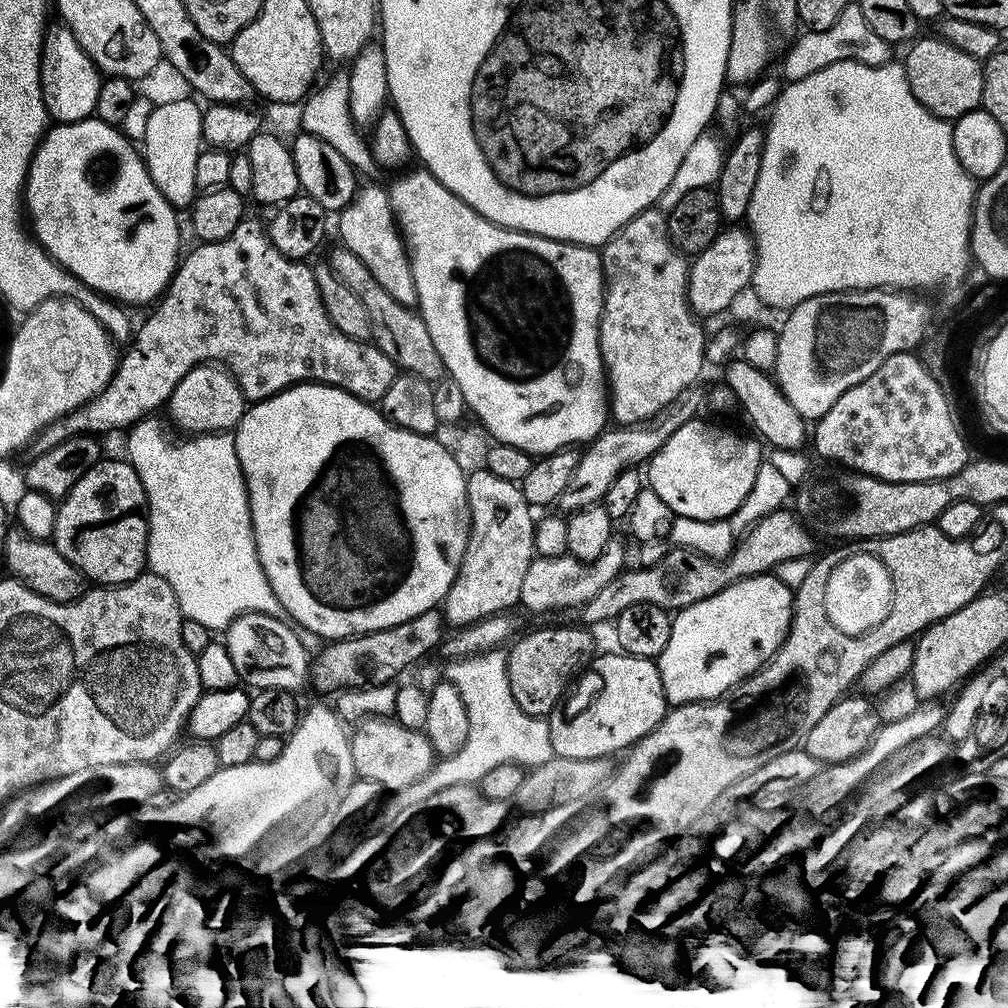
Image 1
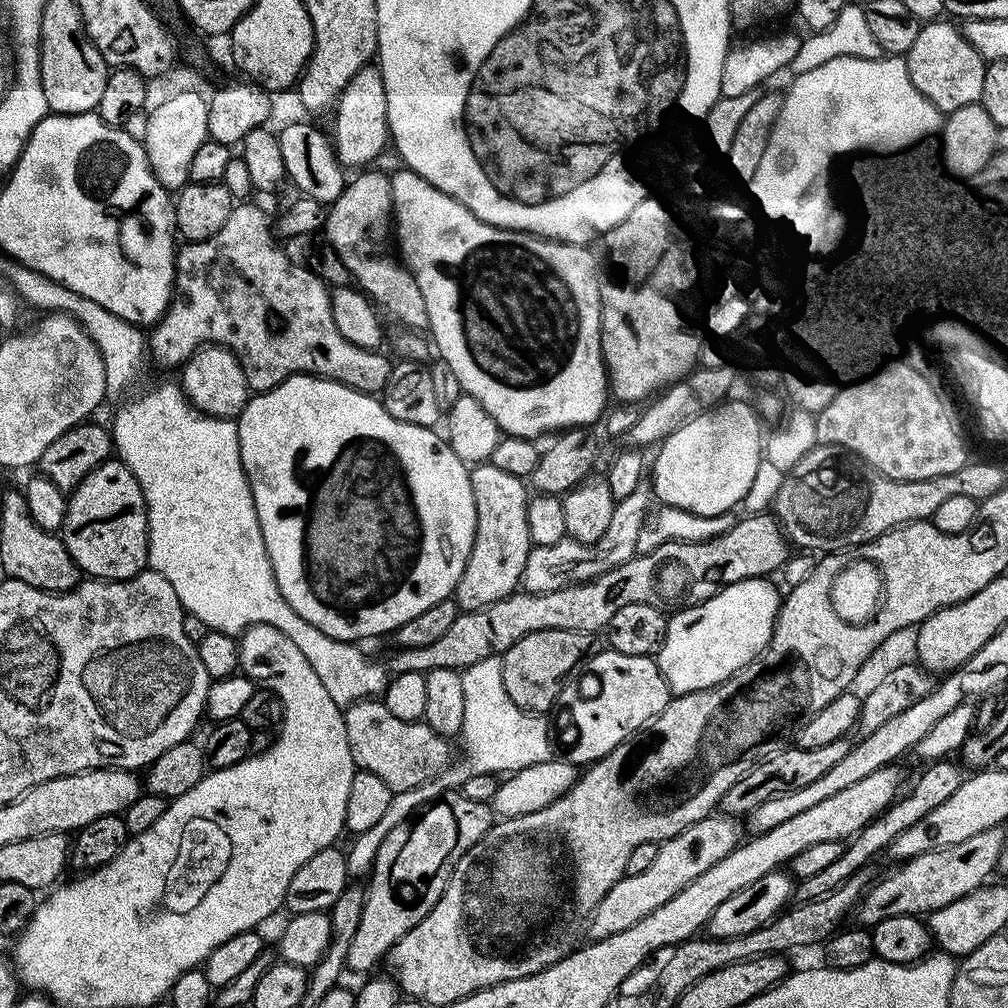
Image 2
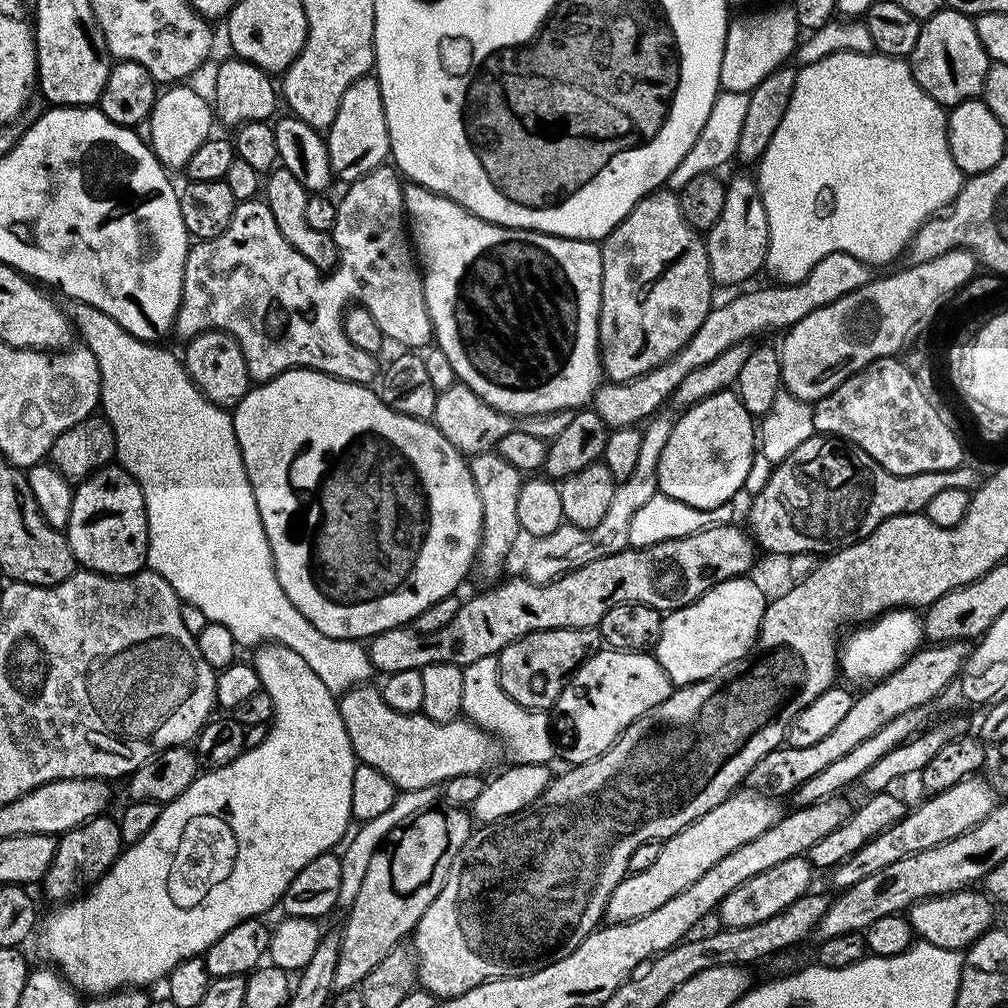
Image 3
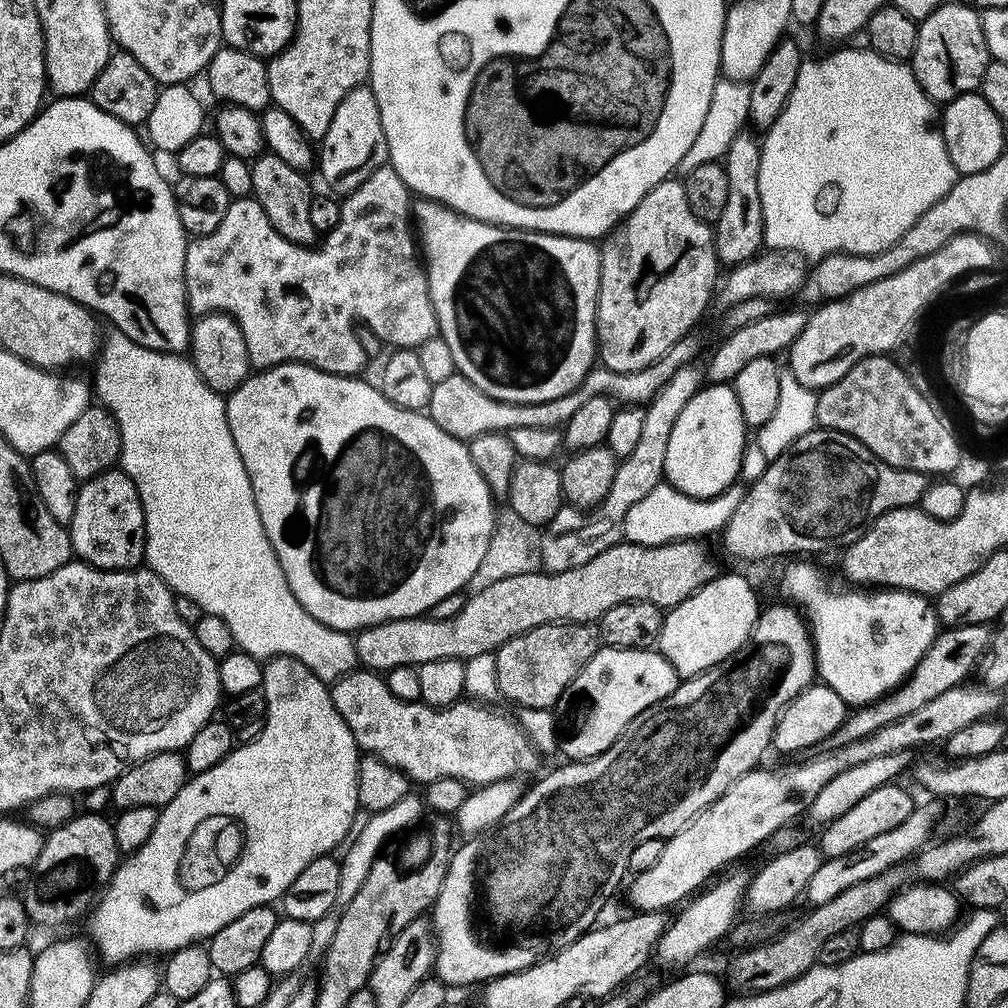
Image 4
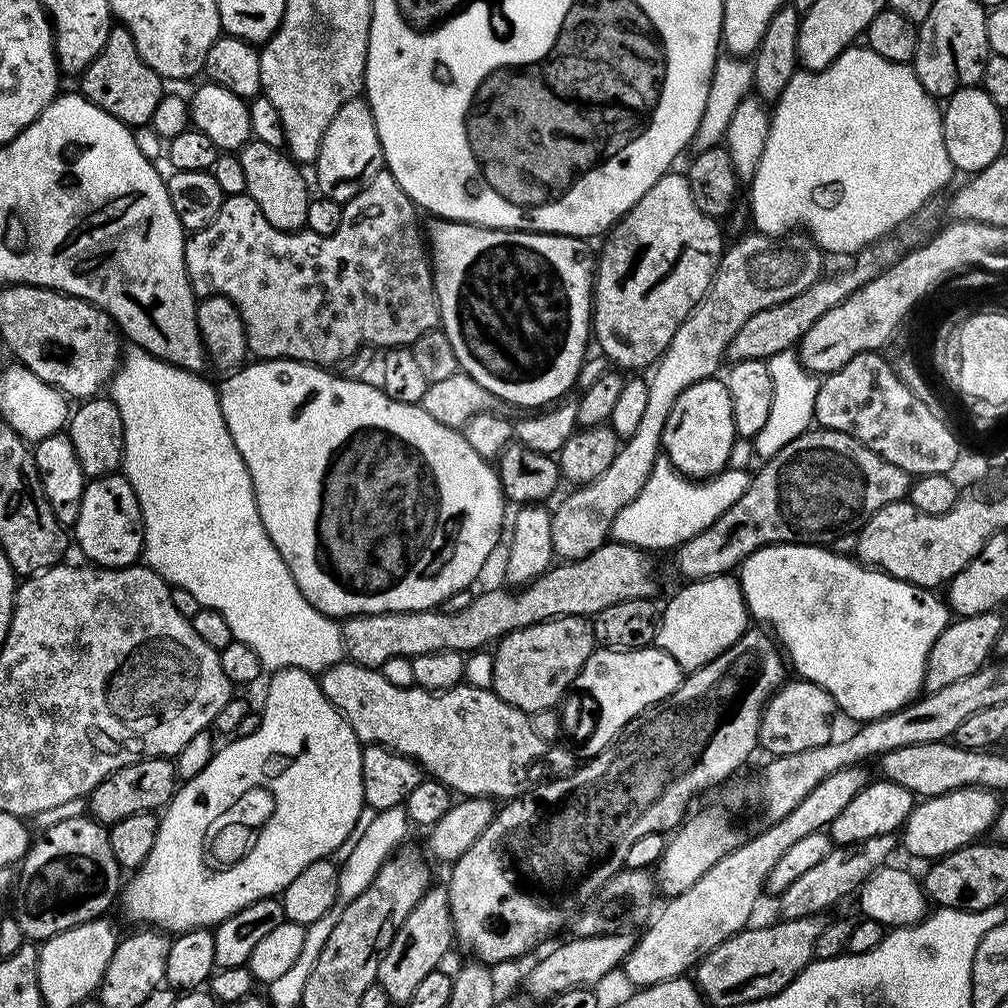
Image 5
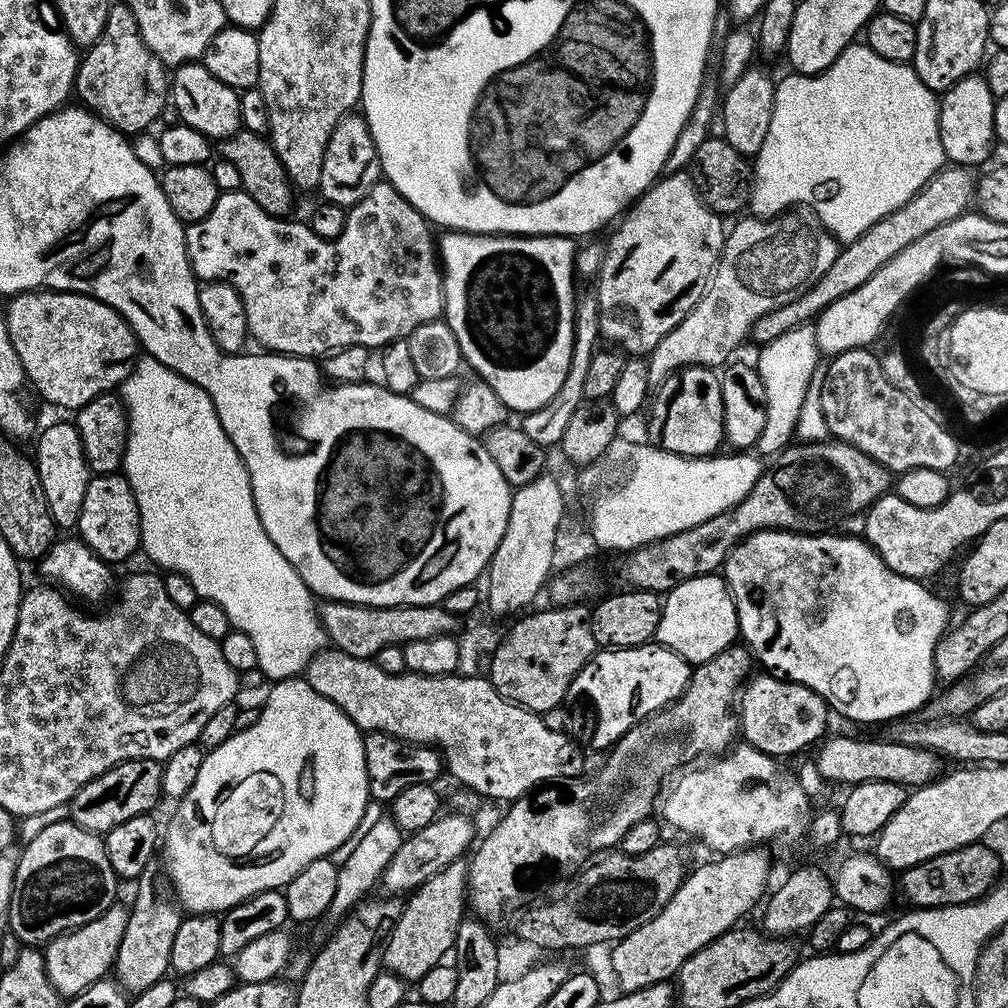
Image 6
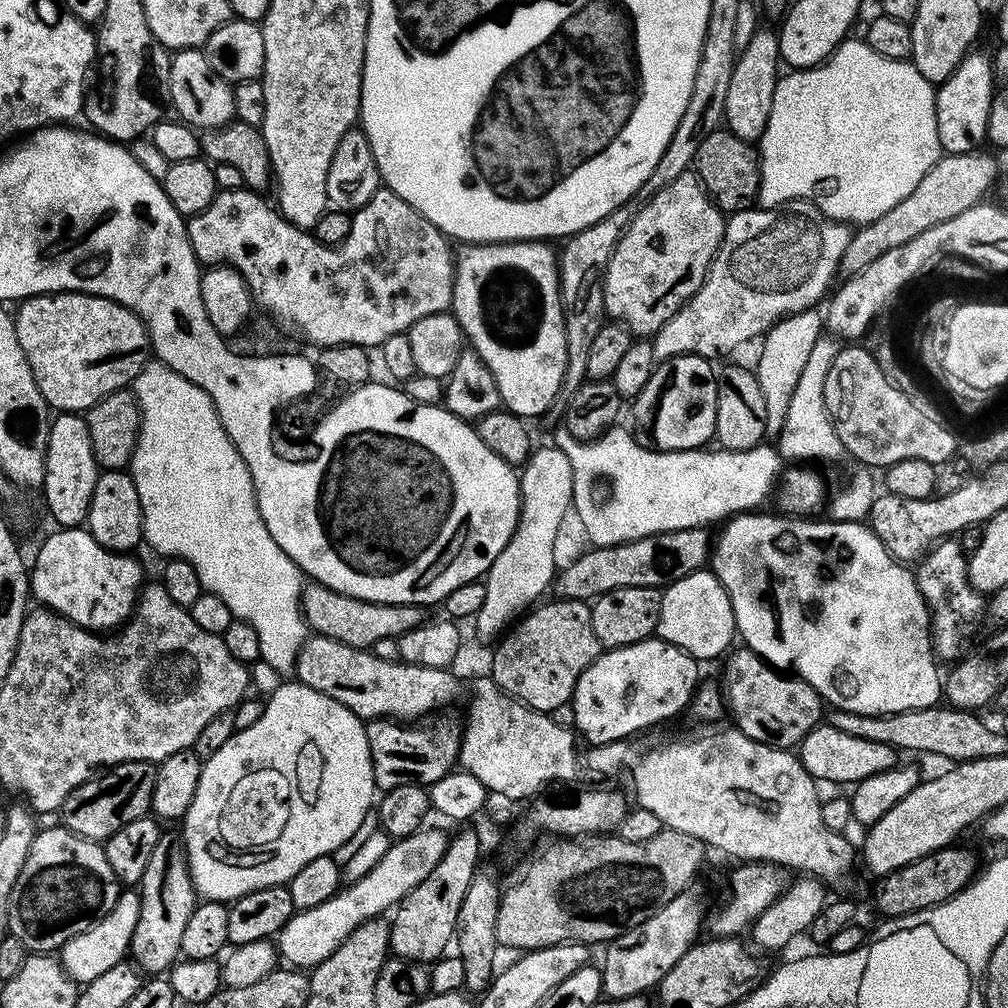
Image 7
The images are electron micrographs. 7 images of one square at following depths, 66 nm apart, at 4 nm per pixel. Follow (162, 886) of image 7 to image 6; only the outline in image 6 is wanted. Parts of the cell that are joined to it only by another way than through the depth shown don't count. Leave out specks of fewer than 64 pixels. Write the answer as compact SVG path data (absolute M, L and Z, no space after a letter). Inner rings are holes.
M155 863L148 864L135 885L136 901L130 904L126 930L116 955L114 976L129 994L146 990L146 986L154 986L154 982L169 975L170 949L182 919L181 909L176 906L171 908L167 898L156 889L156 867Z

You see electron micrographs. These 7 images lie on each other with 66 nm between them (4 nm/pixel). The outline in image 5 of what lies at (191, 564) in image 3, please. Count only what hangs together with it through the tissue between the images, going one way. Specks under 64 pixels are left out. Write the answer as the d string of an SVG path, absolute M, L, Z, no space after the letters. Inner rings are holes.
M129 343L123 349L120 366L111 378L110 398L114 402L114 406L118 406L118 414L122 414L122 426L124 427L122 475L130 482L130 486L138 498L138 506L144 519L143 559L146 561L147 567L153 568L163 580L168 581L172 588L190 590L190 594L194 594L194 598L198 598L201 608L218 610L218 614L222 614L222 618L226 618L226 626L230 626L232 639L250 646L250 650L254 650L254 654L258 654L261 669L267 670L269 673L277 672L283 668L301 668L313 674L325 672L330 666L341 663L345 659L340 624L333 617L319 612L305 598L302 590L298 590L298 582L294 582L282 554L278 554L274 542L270 542L270 538L262 526L262 518L258 514L254 486L250 474L246 470L246 462L242 462L242 454L238 454L238 446L234 446L234 438L230 438L230 430L222 418L220 393L213 385L211 388L203 380L204 378L203 375L174 366L170 362L150 354L145 348L139 348L134 343Z

